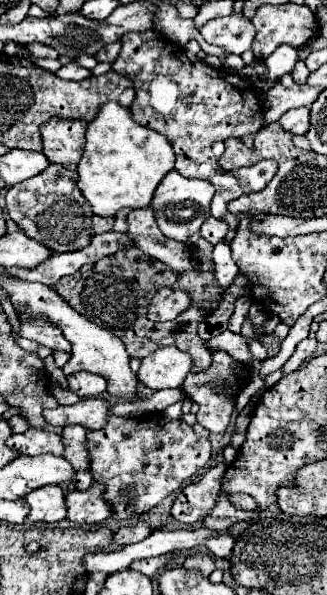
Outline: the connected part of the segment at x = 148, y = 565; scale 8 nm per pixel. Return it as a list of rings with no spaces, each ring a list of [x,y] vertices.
[[[164,554],[164,556],[158,556],[158,558],[146,558],[146,560],[136,560],[130,564],[130,568],[134,570],[140,570],[142,574],[146,576],[152,576],[156,574],[162,566],[166,566],[168,562],[172,562],[172,556],[170,554]]]

